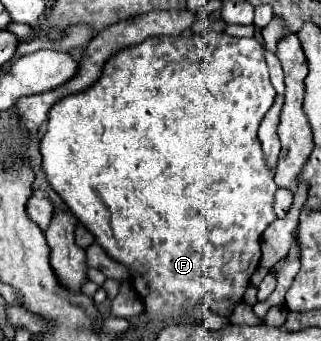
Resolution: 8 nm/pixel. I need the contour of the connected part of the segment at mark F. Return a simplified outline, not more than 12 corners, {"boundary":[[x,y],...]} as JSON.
{"boundary":[[264,47],[60,99],[42,171],[152,319],[228,315],[276,219]]}

